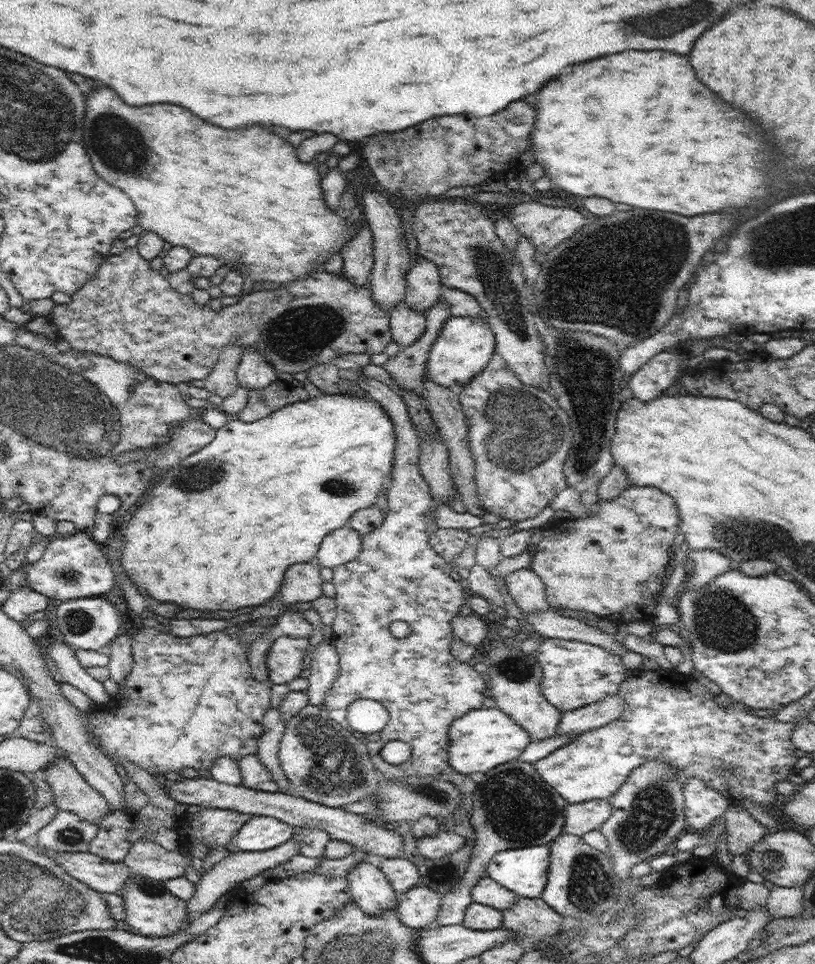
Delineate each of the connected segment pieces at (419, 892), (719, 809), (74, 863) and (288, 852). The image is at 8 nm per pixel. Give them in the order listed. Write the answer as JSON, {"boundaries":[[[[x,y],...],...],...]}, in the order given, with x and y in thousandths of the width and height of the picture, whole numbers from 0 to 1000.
{"boundaries":[[[[513,917],[488,930],[487,949],[501,963],[515,966],[534,960],[542,938],[542,929],[535,924]]],[[[858,807],[844,808],[838,820],[843,860],[859,863],[876,856],[897,835],[891,827],[869,816]]],[[[40,876],[49,886],[58,886],[61,890],[66,890],[83,907],[125,927],[147,928],[157,913],[160,902],[151,893],[135,894],[109,882],[75,885],[74,883],[60,883],[47,876]]],[[[356,870],[336,880],[323,883],[290,883],[277,886],[276,890],[260,897],[258,902],[247,909],[243,918],[239,919],[237,930],[229,936],[229,947],[233,956],[255,946],[270,934],[270,930],[282,924],[288,917],[293,917],[293,915],[299,917],[302,913],[321,906],[323,902],[353,894],[367,885],[367,882],[367,873],[363,870]]]]}

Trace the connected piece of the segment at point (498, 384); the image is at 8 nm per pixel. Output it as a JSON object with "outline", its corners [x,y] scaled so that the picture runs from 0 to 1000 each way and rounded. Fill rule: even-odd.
{"outline":[[[596,381],[589,388],[584,389],[579,394],[564,401],[563,416],[568,421],[571,433],[573,434],[574,441],[574,465],[582,474],[583,479],[583,497],[585,502],[585,516],[589,517],[589,521],[594,524],[596,532],[601,538],[621,538],[638,541],[647,539],[648,537],[655,537],[660,535],[670,525],[679,520],[679,517],[696,505],[697,499],[693,495],[691,483],[694,479],[698,468],[702,466],[703,461],[703,446],[699,440],[699,435],[693,425],[687,423],[683,413],[676,410],[672,406],[658,402],[656,400],[648,400],[631,388],[626,383],[601,383]]]}

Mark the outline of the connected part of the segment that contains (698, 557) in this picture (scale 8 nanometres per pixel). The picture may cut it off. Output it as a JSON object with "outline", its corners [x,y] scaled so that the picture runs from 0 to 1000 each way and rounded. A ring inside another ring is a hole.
{"outline":[[[847,571],[844,577],[852,581],[849,598],[843,598],[842,608],[858,609],[879,600],[879,596],[898,589],[893,577],[888,577],[877,571]]]}

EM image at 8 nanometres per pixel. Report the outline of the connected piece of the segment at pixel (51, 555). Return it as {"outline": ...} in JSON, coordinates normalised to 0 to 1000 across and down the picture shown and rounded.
{"outline":[[[92,552],[86,556],[70,555],[64,557],[58,564],[53,578],[44,584],[31,584],[25,591],[33,593],[34,606],[29,607],[55,619],[70,620],[79,623],[88,620],[120,619],[145,609],[142,599],[137,592],[134,580],[128,577],[123,570],[123,563],[115,561],[103,552]]]}

